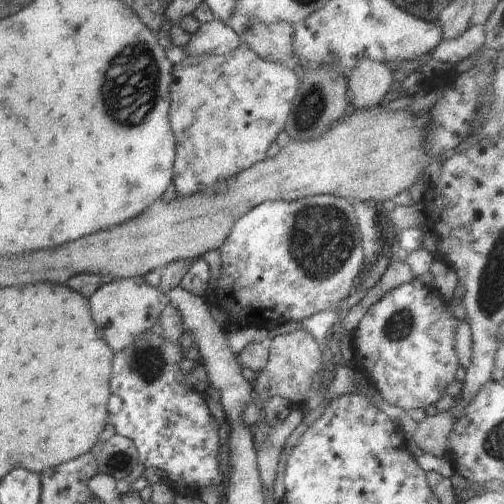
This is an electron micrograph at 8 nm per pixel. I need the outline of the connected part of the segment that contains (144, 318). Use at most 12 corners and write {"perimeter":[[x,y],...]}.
{"perimeter":[[144,277],[116,278],[89,296],[114,352],[159,328],[169,296]]}

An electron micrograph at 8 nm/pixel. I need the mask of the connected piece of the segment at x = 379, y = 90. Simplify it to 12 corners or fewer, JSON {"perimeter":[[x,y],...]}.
{"perimeter":[[362,58],[346,79],[354,109],[381,105],[391,65]]}

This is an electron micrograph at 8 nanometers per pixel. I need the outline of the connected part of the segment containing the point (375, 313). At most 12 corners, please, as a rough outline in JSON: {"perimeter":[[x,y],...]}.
{"perimeter":[[415,277],[370,306],[352,367],[425,411],[460,364],[460,321]]}

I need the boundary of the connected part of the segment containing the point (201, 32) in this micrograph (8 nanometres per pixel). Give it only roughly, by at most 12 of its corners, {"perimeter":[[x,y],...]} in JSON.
{"perimeter":[[215,18],[182,49],[190,58],[234,52],[241,35]]}

